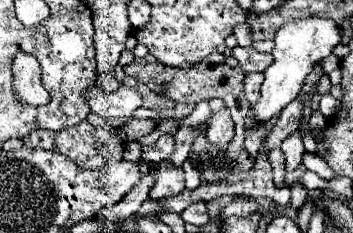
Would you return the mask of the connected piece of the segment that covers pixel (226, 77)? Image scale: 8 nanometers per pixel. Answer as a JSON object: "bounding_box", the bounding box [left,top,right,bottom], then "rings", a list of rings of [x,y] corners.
{"bounding_box":[124,54,250,159],"rings":[[[212,54],[206,60],[202,60],[200,64],[192,66],[192,68],[168,68],[164,64],[160,64],[154,56],[144,56],[144,58],[136,58],[132,64],[128,64],[124,68],[126,76],[136,78],[138,82],[146,84],[152,92],[168,96],[174,102],[186,102],[186,104],[198,104],[204,100],[212,100],[212,98],[222,98],[226,100],[226,107],[229,109],[235,126],[235,136],[229,144],[227,152],[232,159],[237,159],[242,149],[244,149],[246,116],[250,110],[250,102],[244,96],[244,70],[240,68],[238,60],[234,56],[222,56],[222,54]]]}

